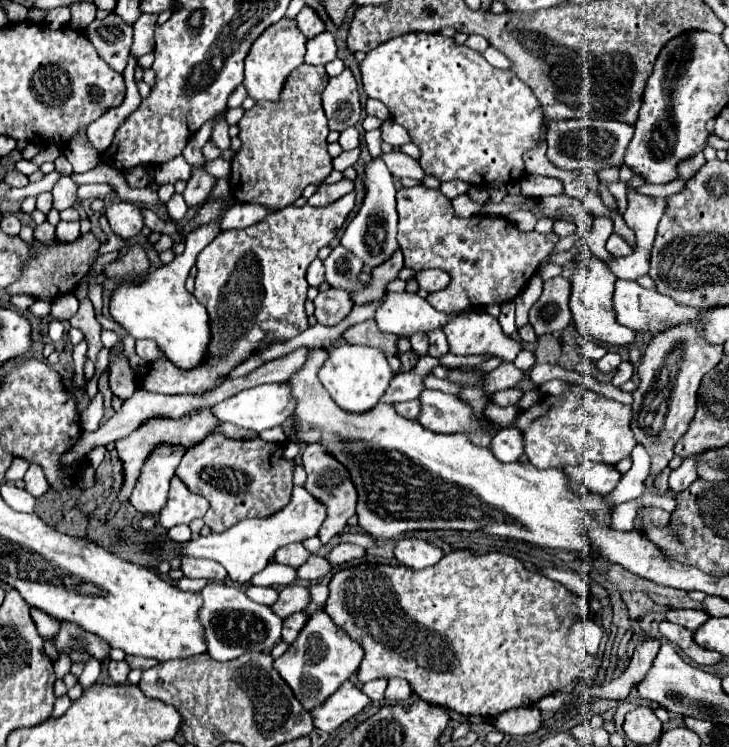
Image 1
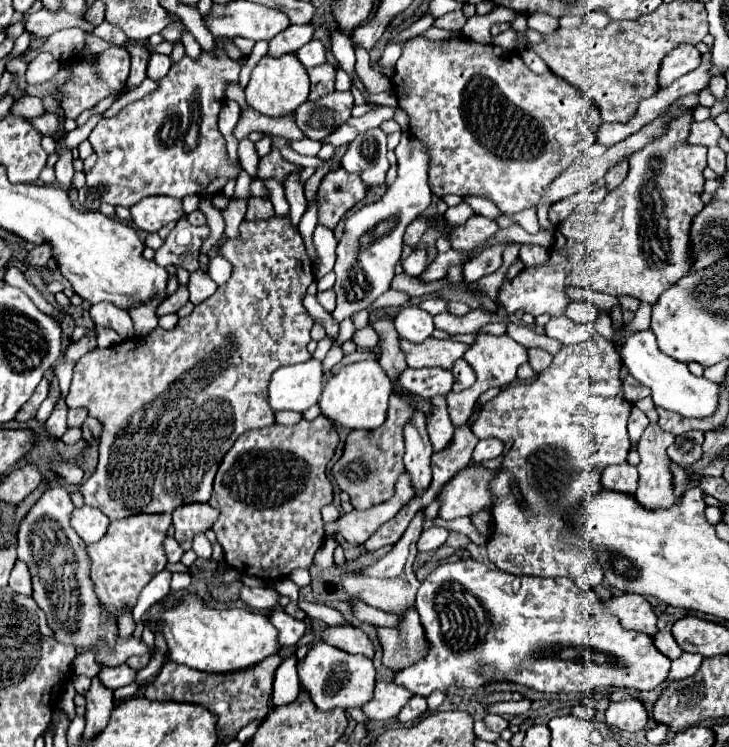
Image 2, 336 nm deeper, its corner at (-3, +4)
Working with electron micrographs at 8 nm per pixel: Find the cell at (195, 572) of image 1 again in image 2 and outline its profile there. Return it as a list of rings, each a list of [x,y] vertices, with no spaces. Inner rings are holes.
[[[243,586],[241,588],[241,600],[245,604],[249,604],[251,608],[257,608],[257,610],[269,610],[269,608],[275,608],[279,606],[279,594],[275,590],[269,590],[269,588],[249,588],[249,586]]]

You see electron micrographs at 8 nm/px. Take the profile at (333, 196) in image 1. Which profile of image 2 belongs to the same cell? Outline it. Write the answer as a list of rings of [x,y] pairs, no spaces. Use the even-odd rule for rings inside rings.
[[[343,168],[325,174],[319,184],[319,224],[333,230],[343,214],[365,198],[365,192],[367,186],[357,174],[347,174]]]

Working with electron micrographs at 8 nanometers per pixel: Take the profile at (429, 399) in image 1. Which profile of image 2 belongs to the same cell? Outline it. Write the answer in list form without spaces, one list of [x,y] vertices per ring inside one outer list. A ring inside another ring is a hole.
[[[603,336],[589,338],[575,346],[563,346],[555,356],[547,372],[541,372],[529,384],[517,384],[503,388],[501,394],[489,400],[479,414],[479,438],[499,438],[505,442],[505,474],[501,474],[491,490],[495,494],[495,526],[497,530],[487,542],[489,560],[503,572],[515,576],[567,576],[581,590],[593,590],[603,580],[603,568],[597,562],[593,552],[585,550],[585,542],[579,538],[571,538],[565,534],[565,518],[567,508],[571,508],[577,500],[591,496],[597,488],[601,488],[599,476],[601,470],[609,464],[625,464],[627,454],[631,450],[629,434],[627,434],[627,418],[631,414],[631,402],[621,396],[621,358],[615,346]],[[515,480],[521,488],[525,502],[531,506],[529,512],[523,512],[515,498],[509,492],[509,484]]]

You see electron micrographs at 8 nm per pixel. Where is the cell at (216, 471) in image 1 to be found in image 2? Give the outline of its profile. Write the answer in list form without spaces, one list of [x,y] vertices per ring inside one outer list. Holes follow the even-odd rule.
[[[319,416],[311,422],[301,420],[295,426],[267,426],[259,430],[245,432],[233,444],[233,448],[223,458],[215,480],[209,504],[219,510],[219,520],[213,526],[217,542],[225,550],[227,566],[249,576],[275,580],[279,576],[289,576],[295,568],[309,568],[313,564],[315,552],[325,542],[321,508],[333,500],[333,486],[325,474],[329,460],[339,444],[339,434],[331,420]]]

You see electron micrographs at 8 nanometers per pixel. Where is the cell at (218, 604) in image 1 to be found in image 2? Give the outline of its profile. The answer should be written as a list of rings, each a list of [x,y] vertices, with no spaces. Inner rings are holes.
[[[273,608],[273,610],[267,614],[267,618],[271,618],[271,624],[279,630],[277,640],[279,640],[279,644],[281,644],[283,648],[289,648],[289,646],[297,644],[297,640],[299,640],[299,638],[303,636],[303,632],[305,632],[305,622],[291,618],[287,612],[283,612],[283,608],[281,608],[281,610],[279,610],[279,608]]]

